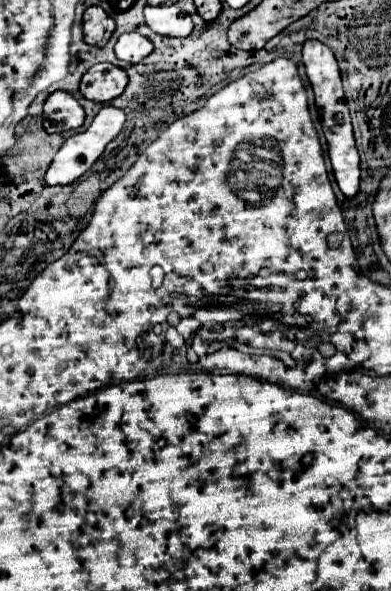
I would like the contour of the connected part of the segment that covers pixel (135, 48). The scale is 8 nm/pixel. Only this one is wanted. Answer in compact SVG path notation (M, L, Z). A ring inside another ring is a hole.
M132 32L132 34L122 34L122 36L118 38L118 42L116 42L116 48L114 48L116 58L122 60L122 62L130 62L130 64L138 64L138 62L144 60L152 50L154 50L152 42L150 42L146 36L136 34L136 32Z

